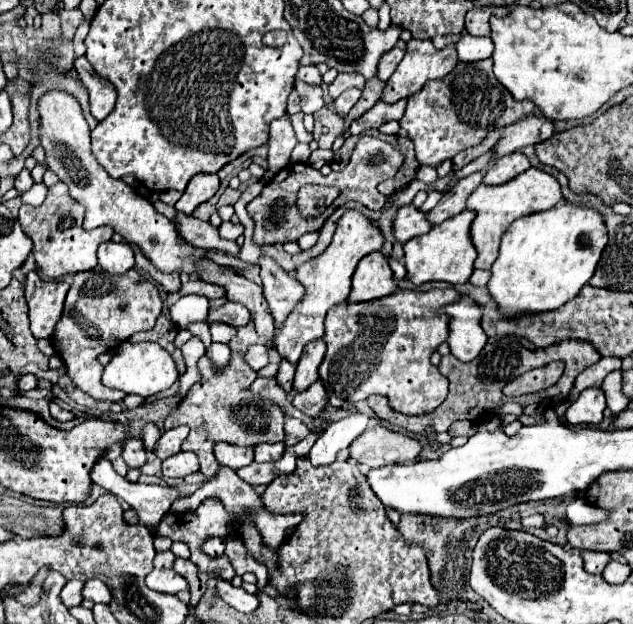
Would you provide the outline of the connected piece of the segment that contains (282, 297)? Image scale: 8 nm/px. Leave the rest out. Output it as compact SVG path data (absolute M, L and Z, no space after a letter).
M266 254L260 256L260 278L264 284L264 298L268 302L268 312L274 318L274 324L280 328L296 302L302 298L302 286L296 278L284 272L282 266L270 266L274 262Z

